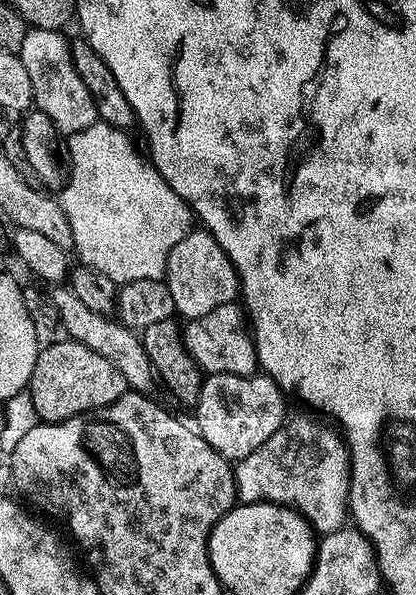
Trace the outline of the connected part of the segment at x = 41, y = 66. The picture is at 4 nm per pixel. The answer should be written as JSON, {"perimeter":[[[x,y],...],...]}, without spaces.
{"perimeter":[[[27,29],[17,55],[28,72],[28,80],[32,82],[33,105],[44,112],[48,120],[52,120],[59,135],[69,136],[99,121],[99,116],[88,88],[84,88],[84,80],[80,80],[76,68],[70,62],[68,38],[64,35],[56,30]]]}

